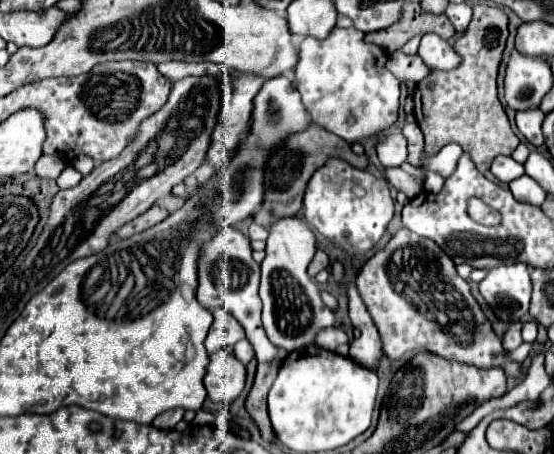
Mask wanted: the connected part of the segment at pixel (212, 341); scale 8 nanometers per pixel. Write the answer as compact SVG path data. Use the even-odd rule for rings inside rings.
M214 308L212 314L214 314L214 322L206 336L208 354L214 354L220 348L234 346L238 340L244 338L244 328L232 316L232 312L228 312L226 308Z

